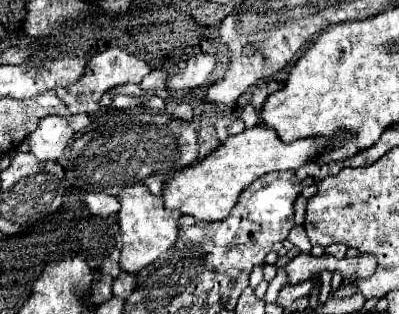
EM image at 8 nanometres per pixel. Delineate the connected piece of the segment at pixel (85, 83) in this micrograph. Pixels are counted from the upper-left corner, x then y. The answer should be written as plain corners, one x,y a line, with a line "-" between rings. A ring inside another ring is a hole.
112,47
95,54
88,64
84,75
74,81
68,87
58,87
58,97
66,103
66,107
72,113
96,113
100,109
100,97
108,91
112,91
118,85
126,85
126,83
140,83
146,75
150,73
150,65
146,65
144,61
136,59
134,55
128,55
126,51
122,51
120,47

